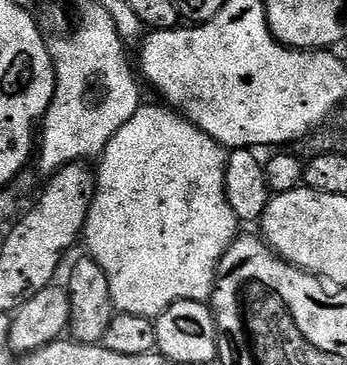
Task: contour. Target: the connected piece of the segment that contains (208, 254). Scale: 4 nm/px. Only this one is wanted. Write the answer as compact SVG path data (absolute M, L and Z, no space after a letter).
M154 104L148 105L147 108L146 105L139 106L136 114L132 114L132 118L128 118L128 122L124 122L124 126L120 126L120 130L114 135L112 142L108 142L106 151L100 157L102 169L97 169L96 172L94 201L86 219L84 233L84 244L86 240L86 248L90 251L87 252L89 259L95 260L100 266L100 270L104 270L104 274L108 274L108 286L112 290L112 302L115 309L118 312L140 314L151 318L161 316L164 310L168 310L178 300L209 301L211 294L214 293L214 280L218 277L220 262L240 235L240 229L238 229L240 222L236 218L236 214L232 214L232 206L228 206L226 197L227 149L204 129L196 127L192 121L187 120L181 112L176 112L169 106L161 107L157 108Z

